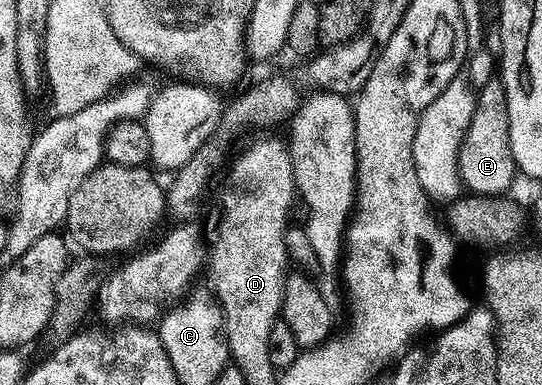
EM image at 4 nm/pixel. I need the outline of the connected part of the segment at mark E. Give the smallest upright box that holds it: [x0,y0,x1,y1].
[457,81,516,196]

